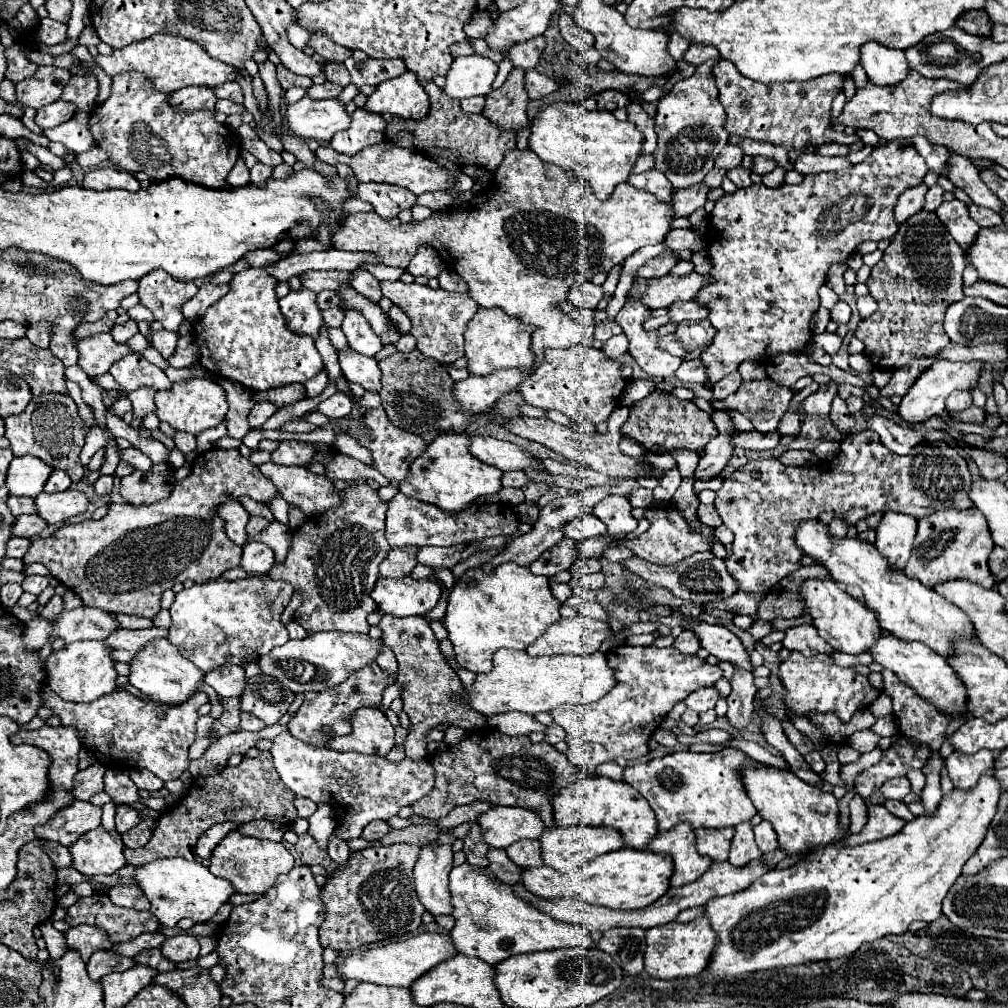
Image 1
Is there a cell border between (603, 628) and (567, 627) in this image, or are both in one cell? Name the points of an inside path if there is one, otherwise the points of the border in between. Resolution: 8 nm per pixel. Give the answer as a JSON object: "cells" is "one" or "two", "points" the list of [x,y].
{"cells":"one","points":[[585,624]]}

